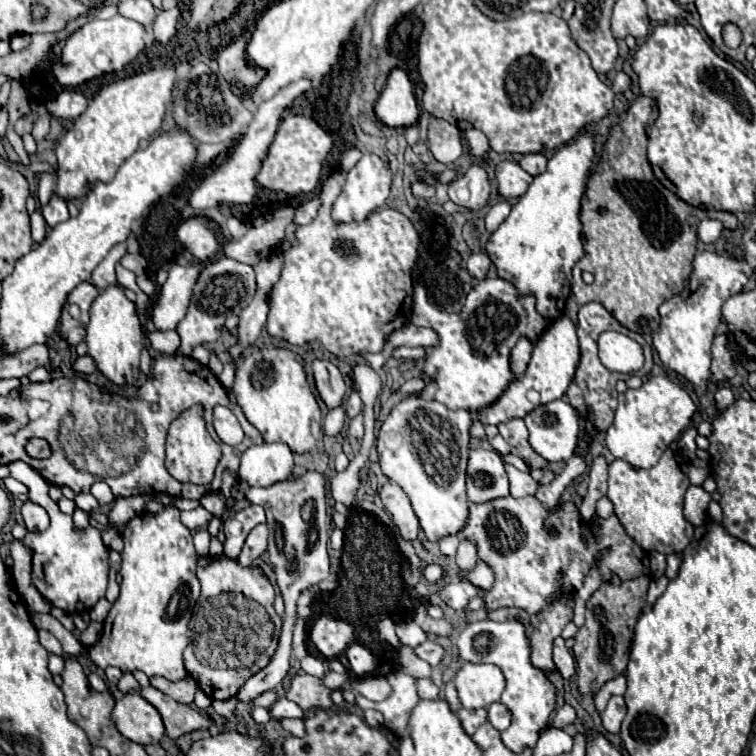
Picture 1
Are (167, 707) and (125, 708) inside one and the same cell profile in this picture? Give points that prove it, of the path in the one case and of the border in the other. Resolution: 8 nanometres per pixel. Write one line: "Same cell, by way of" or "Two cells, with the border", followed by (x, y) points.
Two cells, with the border (137, 693), (146, 699), (148, 703), (156, 707), (158, 713), (162, 716), (165, 735)

